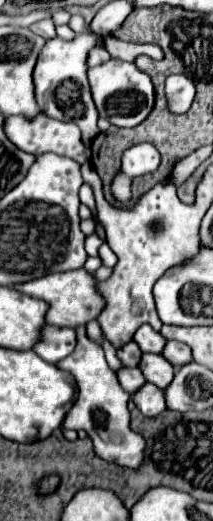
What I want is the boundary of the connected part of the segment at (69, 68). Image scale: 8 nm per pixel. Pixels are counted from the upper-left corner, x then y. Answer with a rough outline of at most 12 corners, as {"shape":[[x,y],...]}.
{"shape":[[96,38],[46,40],[34,68],[48,118],[100,132],[86,58]]}

